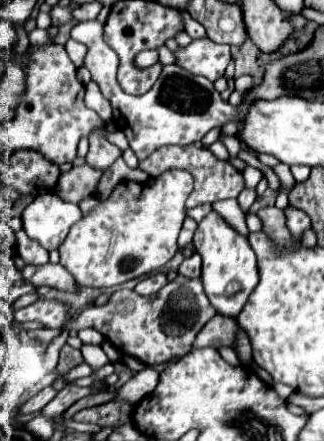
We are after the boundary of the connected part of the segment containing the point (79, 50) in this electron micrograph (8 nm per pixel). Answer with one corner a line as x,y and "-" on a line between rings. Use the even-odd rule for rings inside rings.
68,39
68,43
66,43
66,51
68,51
68,57
72,59
72,63
80,69
82,63
84,63
84,57
86,57
88,47
82,45
82,43
78,43
78,41
74,41
74,39

